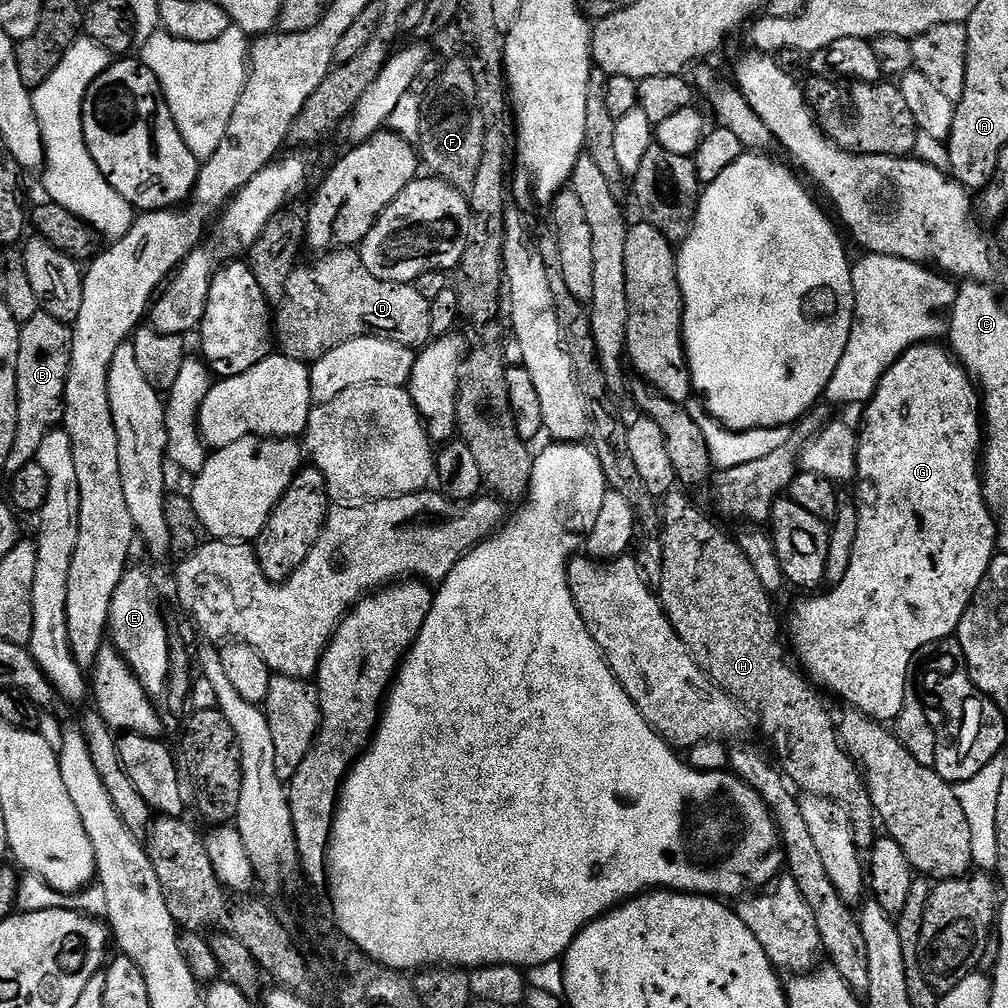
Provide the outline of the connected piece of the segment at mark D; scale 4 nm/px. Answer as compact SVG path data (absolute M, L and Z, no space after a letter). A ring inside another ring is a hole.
M340 248L321 255L310 266L299 265L287 279L286 294L274 314L279 351L294 361L316 363L342 342L381 335L420 350L433 339L430 330L432 302L422 298L415 283L386 282L366 269L354 248Z

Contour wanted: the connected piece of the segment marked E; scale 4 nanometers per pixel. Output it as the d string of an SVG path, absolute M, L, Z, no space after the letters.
M135 568L124 573L122 582L118 582L114 590L106 636L111 647L119 652L132 673L138 677L144 691L153 698L159 698L170 684L174 645L168 641L168 624L160 617L155 582L142 569Z

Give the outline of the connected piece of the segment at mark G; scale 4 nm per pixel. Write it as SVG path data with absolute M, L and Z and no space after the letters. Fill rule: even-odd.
M927 342L917 344L915 347L908 348L905 352L897 358L896 361L886 370L884 376L877 384L877 390L873 394L872 399L866 404L863 409L864 412L864 425L858 428L858 443L856 445L856 476L860 485L857 486L856 492L854 491L854 499L856 501L856 525L858 526L858 534L854 538L854 550L852 551L852 557L850 558L850 570L846 570L846 578L842 578L842 582L838 582L835 586L827 589L828 593L825 596L816 596L813 600L804 600L796 609L792 612L792 617L789 618L788 624L786 620L786 632L792 635L792 644L796 647L796 656L801 660L803 671L807 673L809 677L821 689L829 688L836 696L841 696L845 700L845 705L851 706L859 712L863 712L865 715L872 717L873 720L879 722L892 722L895 721L896 716L902 710L904 705L904 699L906 694L910 691L910 684L908 684L908 667L912 664L912 659L916 656L916 651L919 648L924 648L927 644L932 646L939 645L940 641L949 639L955 633L956 627L960 625L960 619L962 614L967 610L968 604L972 601L972 595L978 590L978 586L982 582L982 578L986 574L986 570L990 566L992 557L997 555L998 545L996 543L996 527L992 521L992 516L988 512L988 507L984 501L984 486L982 483L982 456L981 448L986 439L986 433L982 427L982 400L978 395L977 385L974 383L973 377L968 375L964 365L959 360L955 359L947 347L939 348L939 343Z

